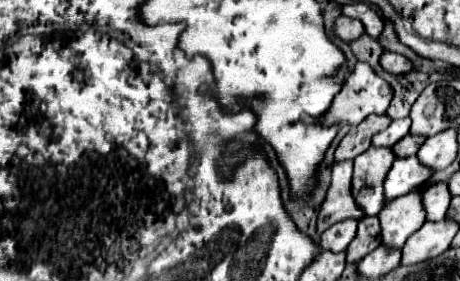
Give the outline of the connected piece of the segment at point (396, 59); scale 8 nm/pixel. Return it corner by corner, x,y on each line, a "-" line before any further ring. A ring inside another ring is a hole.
390,51
382,53
380,65
388,73
408,73
412,69
412,65
410,65
410,61
406,57
402,57
398,53
390,53

